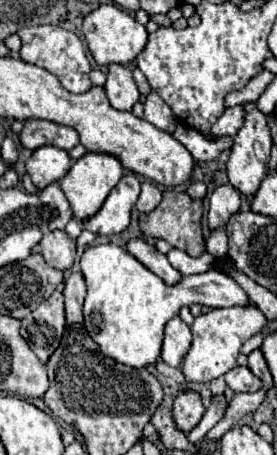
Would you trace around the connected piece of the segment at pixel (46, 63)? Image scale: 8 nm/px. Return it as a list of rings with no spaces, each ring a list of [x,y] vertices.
[[[31,26],[31,28],[21,28],[21,32],[17,32],[21,38],[21,58],[29,64],[41,66],[45,70],[49,70],[51,74],[55,74],[61,82],[61,86],[69,92],[85,92],[91,88],[89,82],[89,60],[85,56],[85,48],[81,44],[81,40],[59,26]]]

